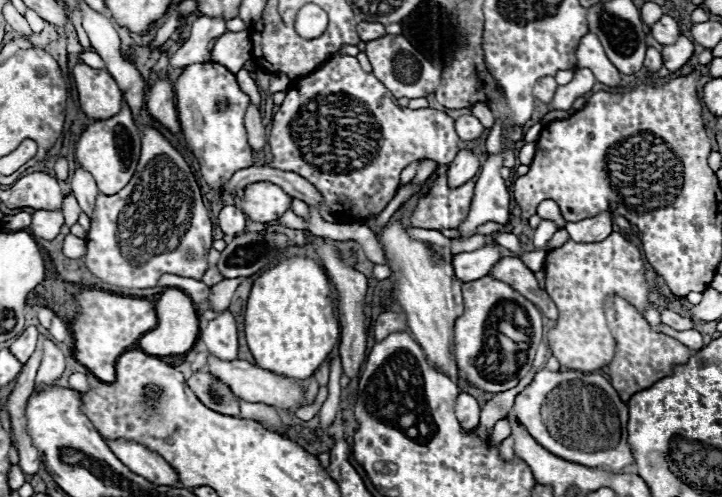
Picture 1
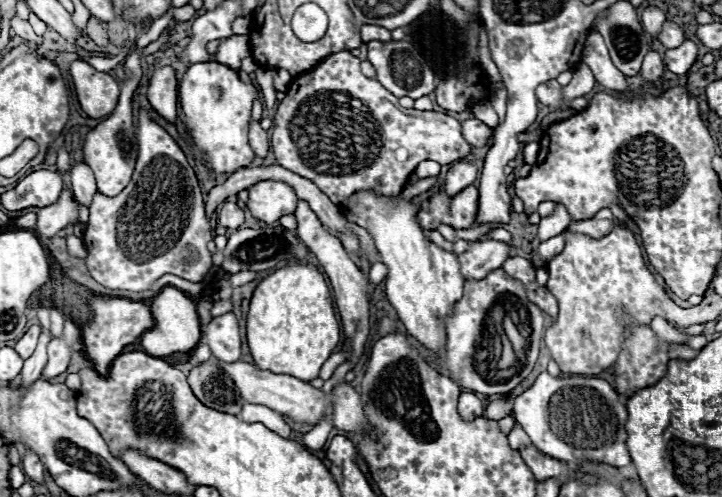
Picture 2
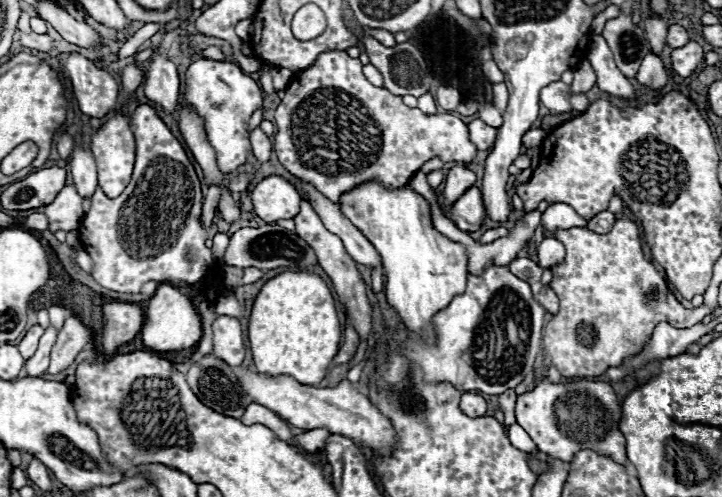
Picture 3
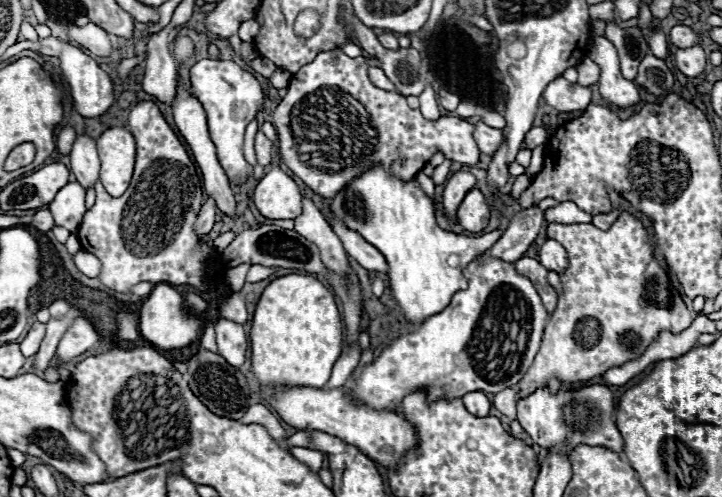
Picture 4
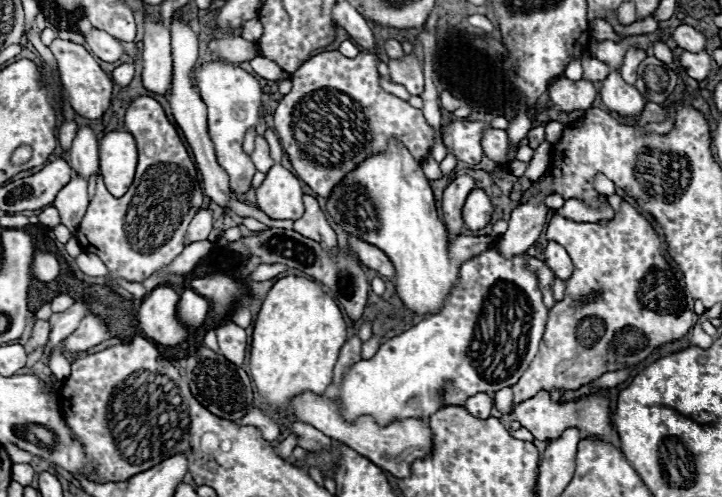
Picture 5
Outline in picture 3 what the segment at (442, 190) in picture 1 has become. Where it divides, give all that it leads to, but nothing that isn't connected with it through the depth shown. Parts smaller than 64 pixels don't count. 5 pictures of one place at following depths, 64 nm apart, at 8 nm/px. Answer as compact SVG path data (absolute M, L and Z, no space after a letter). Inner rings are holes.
M476 186L468 188L452 206L444 206L442 214L452 220L460 230L476 232L484 222L484 204L482 194Z

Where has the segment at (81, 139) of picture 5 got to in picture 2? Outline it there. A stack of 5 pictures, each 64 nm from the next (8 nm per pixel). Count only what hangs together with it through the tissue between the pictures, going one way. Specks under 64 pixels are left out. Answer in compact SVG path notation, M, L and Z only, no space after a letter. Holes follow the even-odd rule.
M80 160L70 170L70 176L72 176L72 190L74 190L74 196L76 196L78 204L90 206L92 204L92 196L98 192L92 170Z

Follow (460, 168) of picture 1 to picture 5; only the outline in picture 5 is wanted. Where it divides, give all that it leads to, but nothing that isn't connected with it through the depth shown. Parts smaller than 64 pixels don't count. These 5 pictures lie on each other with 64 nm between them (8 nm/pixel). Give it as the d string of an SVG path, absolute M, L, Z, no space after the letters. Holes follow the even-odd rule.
M458 176L454 178L442 198L442 210L444 210L444 224L450 234L462 234L464 220L462 220L462 206L466 202L466 196L474 190L474 178L472 176Z

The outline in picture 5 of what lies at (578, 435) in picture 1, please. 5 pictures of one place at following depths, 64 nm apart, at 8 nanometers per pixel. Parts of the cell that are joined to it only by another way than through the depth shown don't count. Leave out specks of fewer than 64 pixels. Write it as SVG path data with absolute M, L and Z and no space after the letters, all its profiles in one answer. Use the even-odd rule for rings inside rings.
M594 390L590 392L588 396L580 396L576 400L560 400L560 402L554 402L550 398L548 392L538 392L536 396L532 396L530 400L524 400L522 404L516 404L514 406L514 416L516 420L532 432L534 440L540 440L540 442L554 442L558 440L558 436L562 436L562 432L566 428L578 428L578 430L586 430L586 436L590 440L598 440L598 442L610 442L610 444L616 444L618 442L618 434L612 426L612 420L610 420L610 400L608 396L604 396L600 390Z

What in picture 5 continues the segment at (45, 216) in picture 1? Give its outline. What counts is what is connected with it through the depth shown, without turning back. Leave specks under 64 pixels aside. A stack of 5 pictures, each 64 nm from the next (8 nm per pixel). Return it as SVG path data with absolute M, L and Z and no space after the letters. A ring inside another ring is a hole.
M74 176L56 196L52 206L60 214L60 224L76 232L86 208L88 208L88 182L80 176Z

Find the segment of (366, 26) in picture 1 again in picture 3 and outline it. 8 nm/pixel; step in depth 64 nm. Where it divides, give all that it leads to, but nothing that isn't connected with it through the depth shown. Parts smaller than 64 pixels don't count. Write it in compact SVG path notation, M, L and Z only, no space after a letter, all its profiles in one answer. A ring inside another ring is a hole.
M364 28L364 34L366 36L374 36L380 44L384 46L394 46L396 40L394 40L394 34L388 32L388 30L382 30L382 28Z

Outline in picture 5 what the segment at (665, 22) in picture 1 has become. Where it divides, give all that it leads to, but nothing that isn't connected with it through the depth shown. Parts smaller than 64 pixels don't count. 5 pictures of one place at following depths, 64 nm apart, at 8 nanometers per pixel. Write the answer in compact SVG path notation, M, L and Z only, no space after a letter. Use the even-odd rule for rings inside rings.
M686 24L678 26L672 32L672 38L682 50L690 50L690 52L702 52L706 46L706 38L698 30L694 30L692 26L686 26Z

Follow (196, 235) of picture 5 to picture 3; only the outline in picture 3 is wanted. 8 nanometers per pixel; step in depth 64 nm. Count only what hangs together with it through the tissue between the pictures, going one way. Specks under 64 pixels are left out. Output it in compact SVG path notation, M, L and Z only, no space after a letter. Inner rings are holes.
M210 186L208 188L206 198L204 198L204 208L202 208L202 226L204 228L210 228L212 226L212 220L214 220L214 214L216 214L216 206L218 206L220 196L222 196L222 188L220 186Z

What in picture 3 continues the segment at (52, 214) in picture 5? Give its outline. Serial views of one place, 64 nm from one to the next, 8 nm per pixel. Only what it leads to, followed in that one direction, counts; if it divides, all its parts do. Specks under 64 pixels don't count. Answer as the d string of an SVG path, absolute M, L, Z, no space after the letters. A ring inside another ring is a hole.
M34 212L34 214L30 214L28 218L24 218L22 226L24 226L24 228L34 228L34 230L46 230L48 222L46 222L46 216L44 216L44 214Z

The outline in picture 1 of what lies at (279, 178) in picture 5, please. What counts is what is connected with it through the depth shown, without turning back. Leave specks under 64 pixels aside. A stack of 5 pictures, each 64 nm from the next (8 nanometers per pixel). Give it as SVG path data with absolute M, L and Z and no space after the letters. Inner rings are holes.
M252 182L244 188L242 212L252 222L272 222L278 220L292 204L292 198L272 182Z

